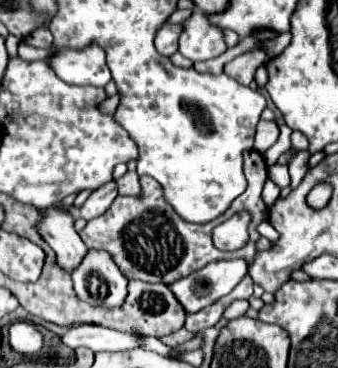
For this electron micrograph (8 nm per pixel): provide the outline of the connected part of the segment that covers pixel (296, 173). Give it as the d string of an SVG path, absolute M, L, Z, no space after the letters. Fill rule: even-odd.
M300 150L300 152L290 160L290 164L288 164L288 168L290 168L290 190L296 190L298 184L302 182L304 174L306 174L306 170L308 170L308 168L306 168L308 158L310 158L310 154L308 154L306 150Z

